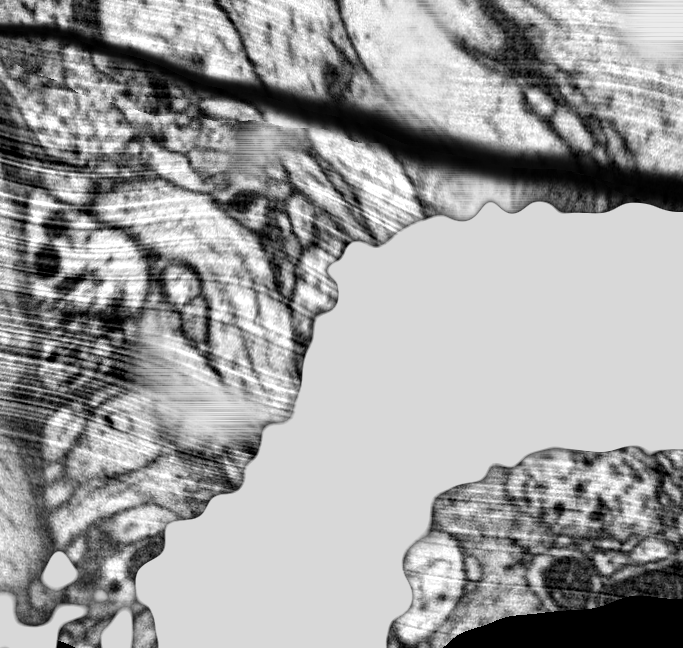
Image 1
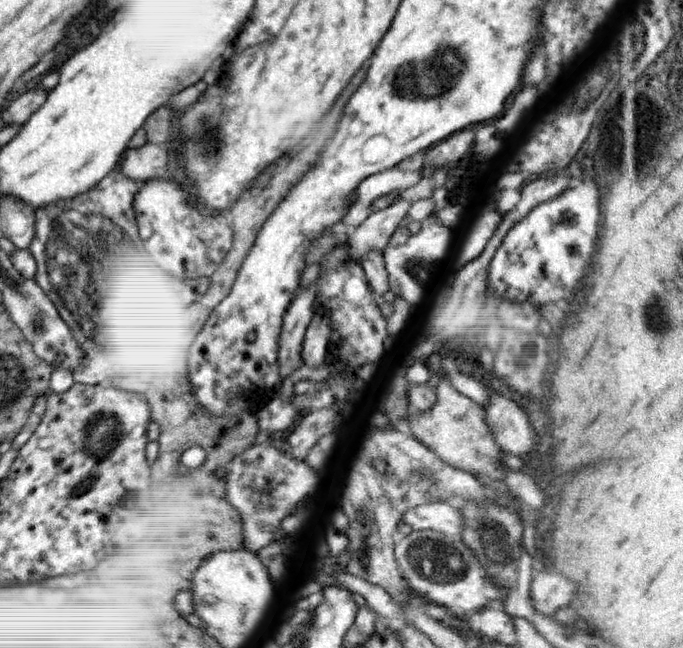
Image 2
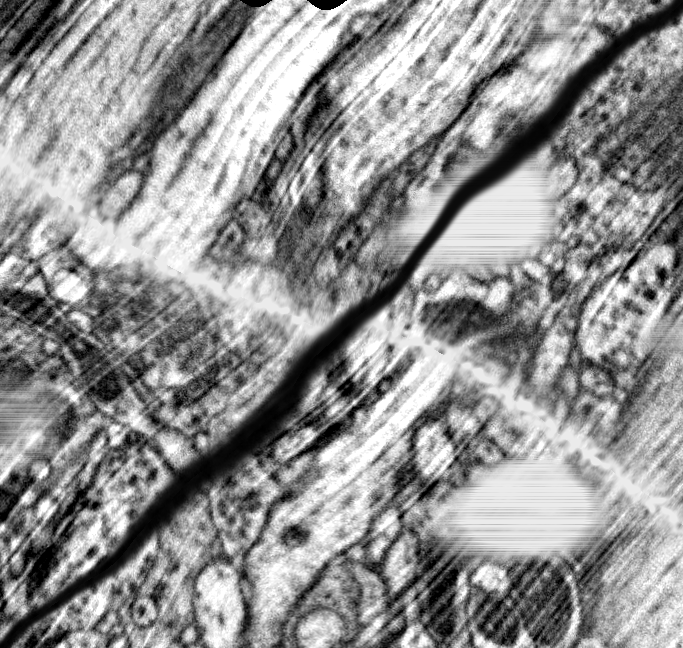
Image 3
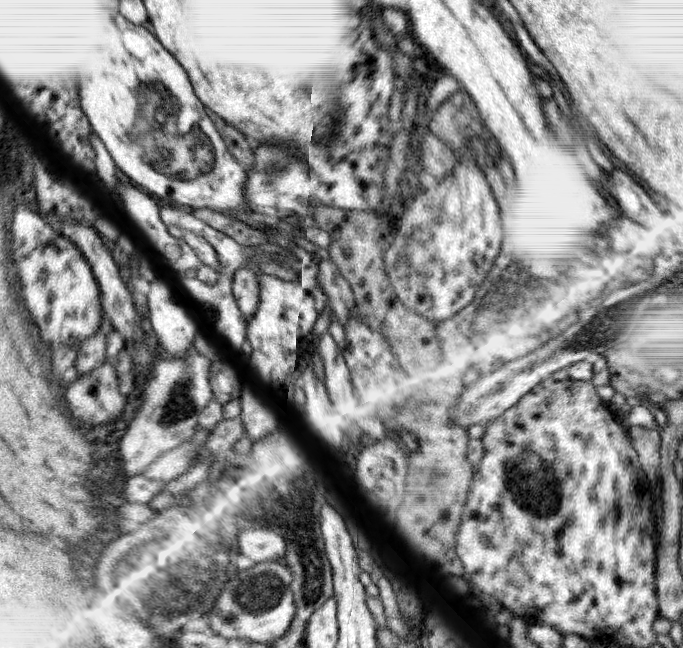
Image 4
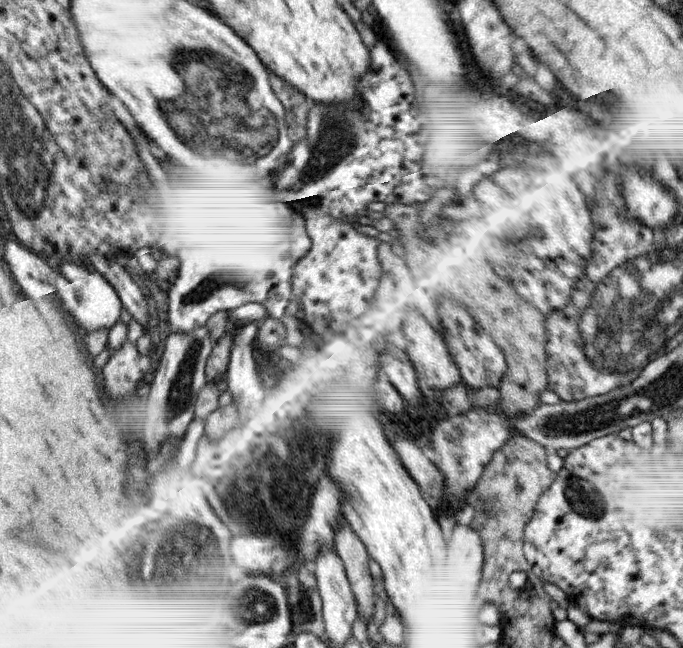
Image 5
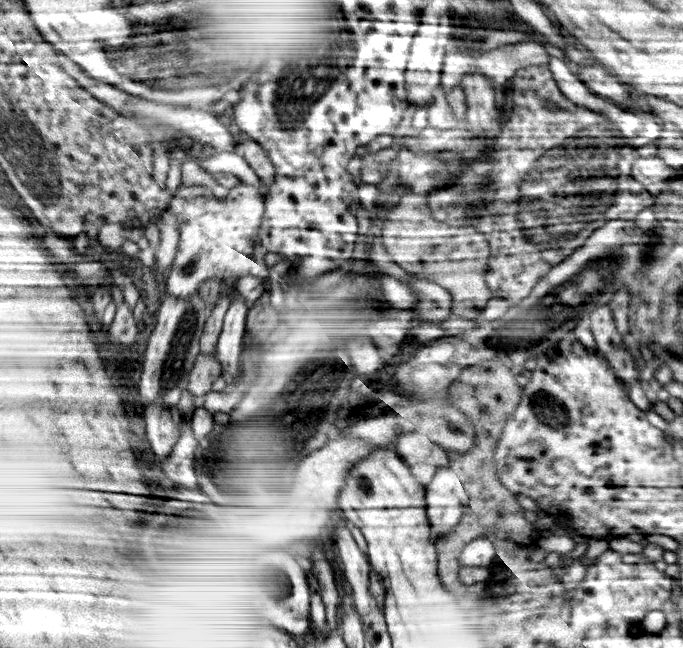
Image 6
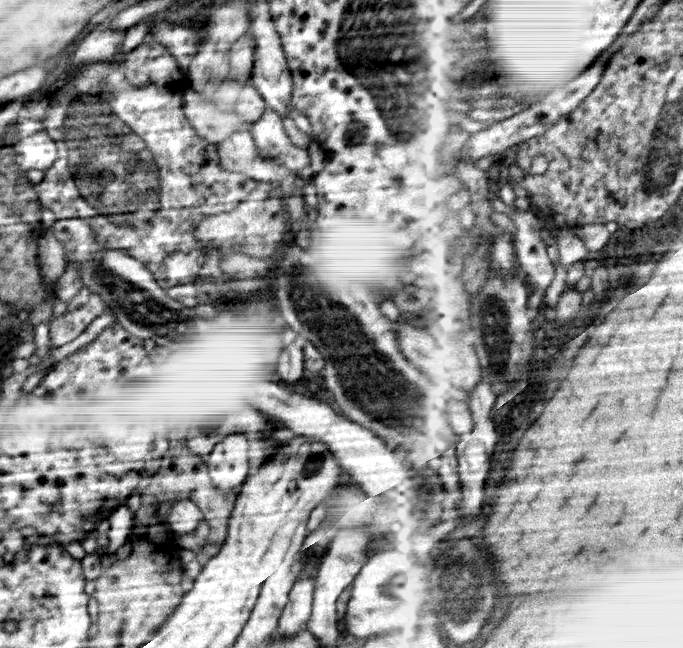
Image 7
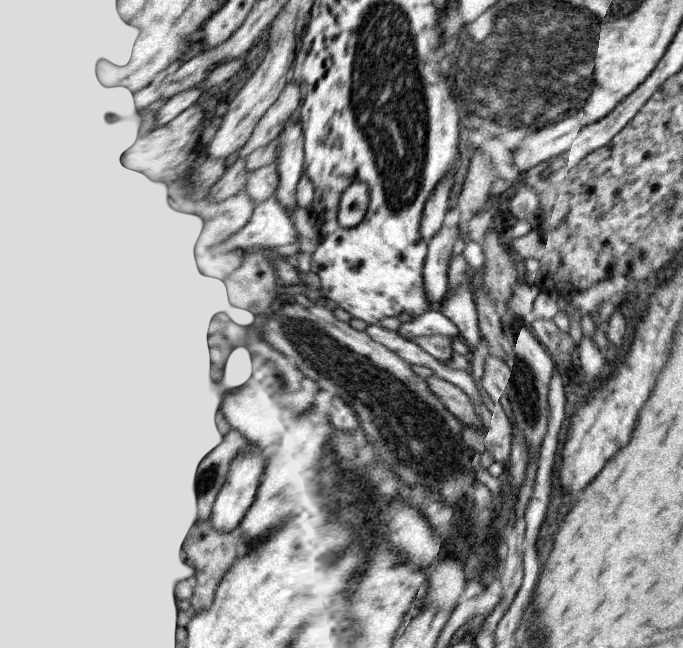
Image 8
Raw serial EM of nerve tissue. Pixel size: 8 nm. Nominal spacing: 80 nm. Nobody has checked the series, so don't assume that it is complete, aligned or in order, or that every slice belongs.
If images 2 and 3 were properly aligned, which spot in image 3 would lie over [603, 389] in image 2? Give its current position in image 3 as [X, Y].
[677, 459]

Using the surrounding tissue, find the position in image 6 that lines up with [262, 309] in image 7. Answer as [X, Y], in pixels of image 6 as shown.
[413, 317]

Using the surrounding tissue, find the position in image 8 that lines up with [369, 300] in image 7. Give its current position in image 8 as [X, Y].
[405, 360]

